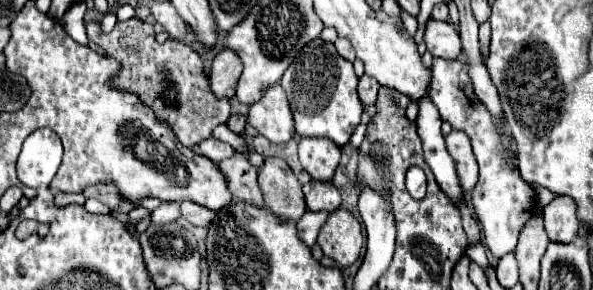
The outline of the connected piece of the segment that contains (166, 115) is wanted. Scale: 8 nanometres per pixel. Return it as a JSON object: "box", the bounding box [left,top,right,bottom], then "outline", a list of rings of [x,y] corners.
{"box":[87,18,231,146],"outline":[[[131,18],[127,22],[117,22],[115,28],[105,34],[101,32],[97,22],[91,22],[87,26],[87,36],[91,42],[103,48],[107,56],[115,58],[121,64],[121,70],[115,76],[115,88],[121,92],[137,94],[137,98],[141,98],[141,102],[145,102],[145,106],[149,106],[157,114],[157,120],[167,122],[173,128],[177,140],[183,146],[197,146],[211,136],[211,130],[217,124],[223,124],[231,116],[231,100],[217,100],[209,92],[199,54],[183,42],[167,40],[159,44],[155,40],[153,24]]]}

